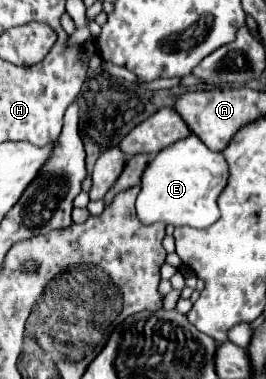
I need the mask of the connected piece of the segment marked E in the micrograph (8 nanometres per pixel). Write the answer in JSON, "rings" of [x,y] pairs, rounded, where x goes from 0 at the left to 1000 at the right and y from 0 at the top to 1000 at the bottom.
{"rings":[[[733,354],[628,396],[583,406],[538,454],[530,512],[515,522],[515,570],[545,591],[620,586],[643,596],[778,602],[823,580],[816,522],[853,491],[861,438],[838,406],[786,396]]]}

